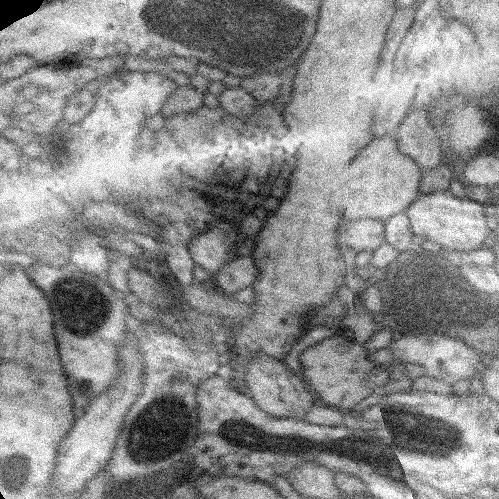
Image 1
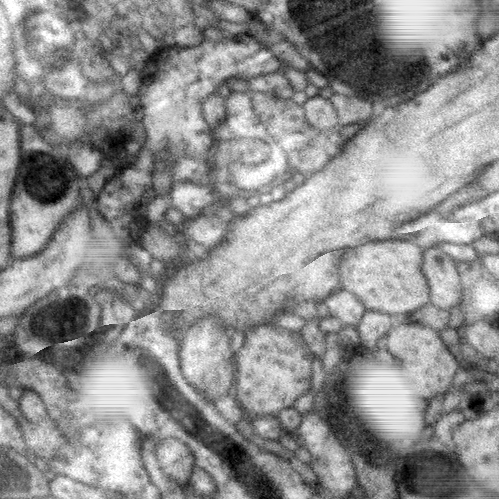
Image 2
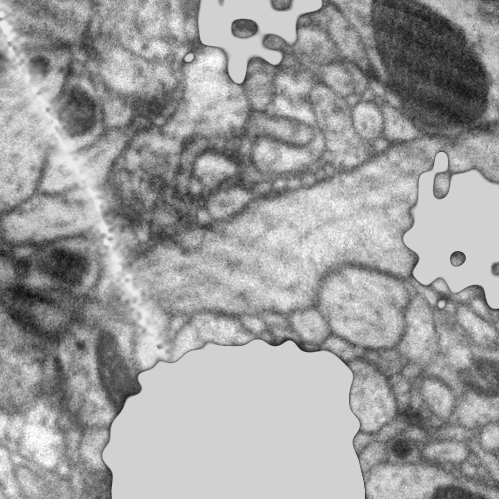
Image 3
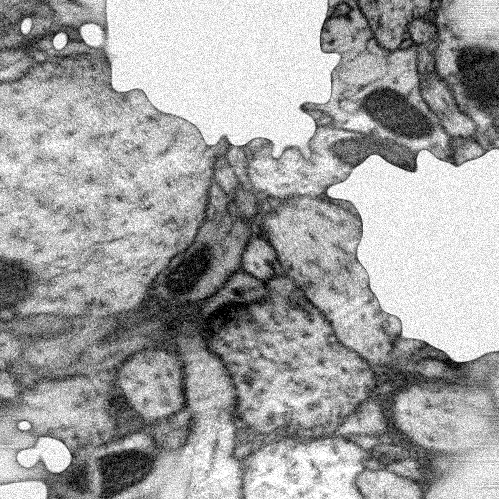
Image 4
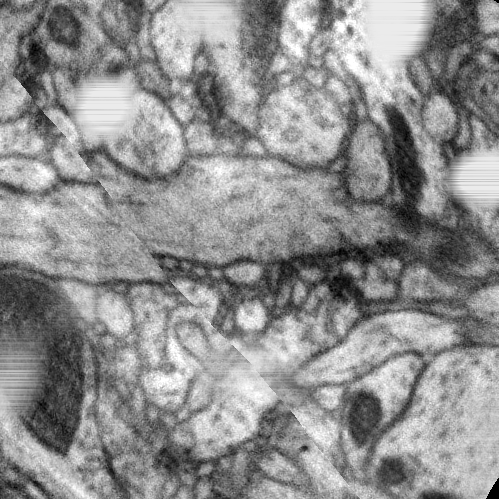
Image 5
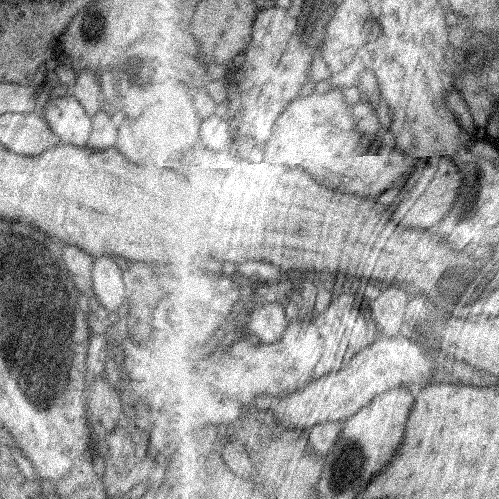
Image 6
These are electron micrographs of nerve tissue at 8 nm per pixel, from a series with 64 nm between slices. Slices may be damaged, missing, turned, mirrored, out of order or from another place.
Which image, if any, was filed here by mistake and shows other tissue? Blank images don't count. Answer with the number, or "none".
4

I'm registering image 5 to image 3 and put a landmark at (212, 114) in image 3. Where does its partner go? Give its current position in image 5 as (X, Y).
(248, 383)

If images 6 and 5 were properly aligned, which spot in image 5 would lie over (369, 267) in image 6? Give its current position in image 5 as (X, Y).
(349, 244)

